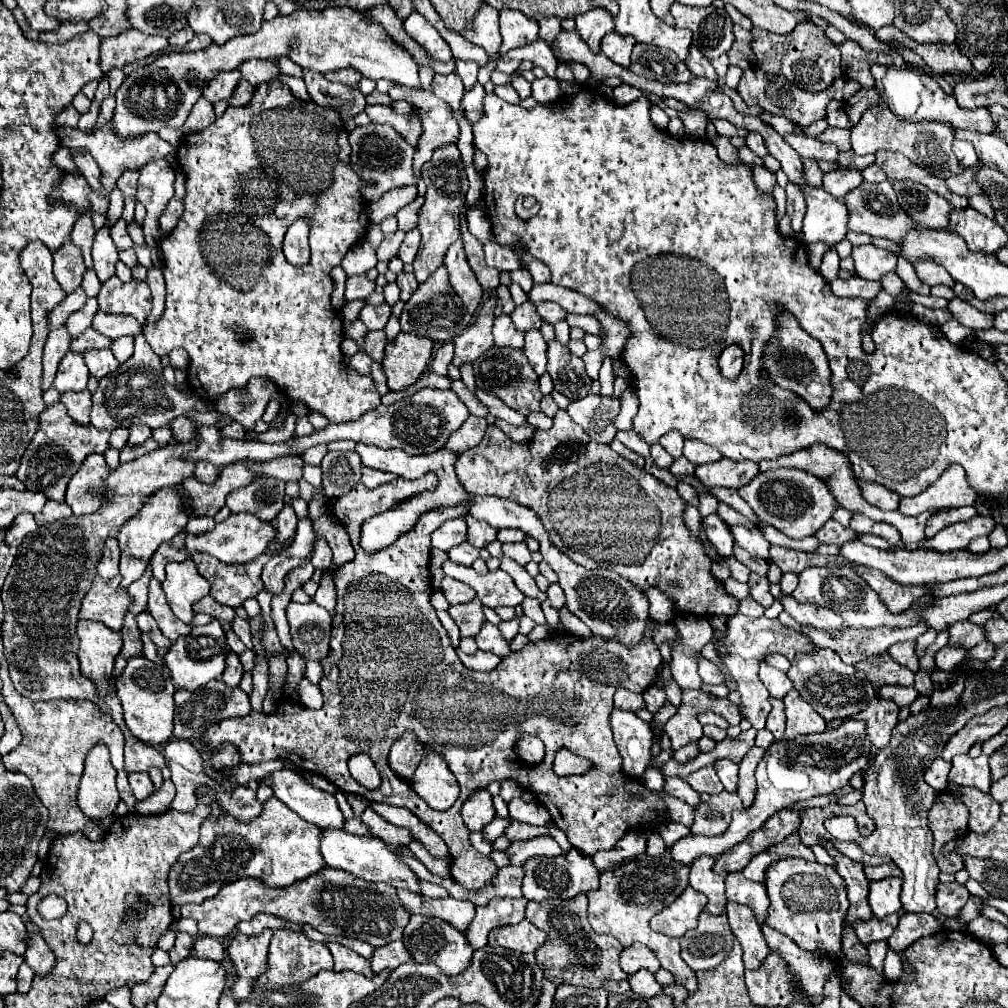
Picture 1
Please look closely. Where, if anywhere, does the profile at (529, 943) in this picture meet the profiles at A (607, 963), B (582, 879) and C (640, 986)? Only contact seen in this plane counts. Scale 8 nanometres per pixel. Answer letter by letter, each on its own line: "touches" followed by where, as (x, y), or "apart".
A: touches (539, 929)
B: apart
C: apart

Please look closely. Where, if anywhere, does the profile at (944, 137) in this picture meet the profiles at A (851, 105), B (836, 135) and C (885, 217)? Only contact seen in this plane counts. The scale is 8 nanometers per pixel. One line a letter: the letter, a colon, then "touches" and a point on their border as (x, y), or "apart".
A: touches (863, 114)
B: touches (850, 139)
C: apart

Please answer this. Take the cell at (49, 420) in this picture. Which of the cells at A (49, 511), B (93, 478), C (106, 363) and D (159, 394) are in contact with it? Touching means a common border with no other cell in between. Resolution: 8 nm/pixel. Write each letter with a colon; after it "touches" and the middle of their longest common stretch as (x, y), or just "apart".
A: touches (56, 501)
B: touches (76, 471)
C: apart
D: touches (99, 428)

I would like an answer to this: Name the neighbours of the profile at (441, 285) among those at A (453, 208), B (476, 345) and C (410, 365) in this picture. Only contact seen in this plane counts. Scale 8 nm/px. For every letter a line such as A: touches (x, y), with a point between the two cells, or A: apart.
A: touches (430, 275)
B: touches (463, 330)
C: touches (418, 335)

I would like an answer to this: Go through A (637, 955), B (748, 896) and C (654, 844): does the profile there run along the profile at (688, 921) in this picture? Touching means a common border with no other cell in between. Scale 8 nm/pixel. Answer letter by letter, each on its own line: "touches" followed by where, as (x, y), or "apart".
A: apart
B: apart
C: apart

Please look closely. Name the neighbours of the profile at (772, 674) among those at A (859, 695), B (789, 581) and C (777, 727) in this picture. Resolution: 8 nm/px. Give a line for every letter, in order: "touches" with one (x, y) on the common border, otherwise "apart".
A: touches (790, 679)
B: apart
C: touches (776, 697)

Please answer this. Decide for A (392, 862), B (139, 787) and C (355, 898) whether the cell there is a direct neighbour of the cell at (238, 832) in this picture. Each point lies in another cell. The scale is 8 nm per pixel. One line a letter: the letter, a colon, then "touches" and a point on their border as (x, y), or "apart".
A: touches (320, 851)
B: apart
C: touches (259, 879)

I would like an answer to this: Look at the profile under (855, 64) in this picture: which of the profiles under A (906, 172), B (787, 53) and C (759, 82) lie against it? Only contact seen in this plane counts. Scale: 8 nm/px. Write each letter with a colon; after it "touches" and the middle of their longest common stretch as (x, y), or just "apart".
A: apart
B: touches (840, 59)
C: touches (853, 79)

